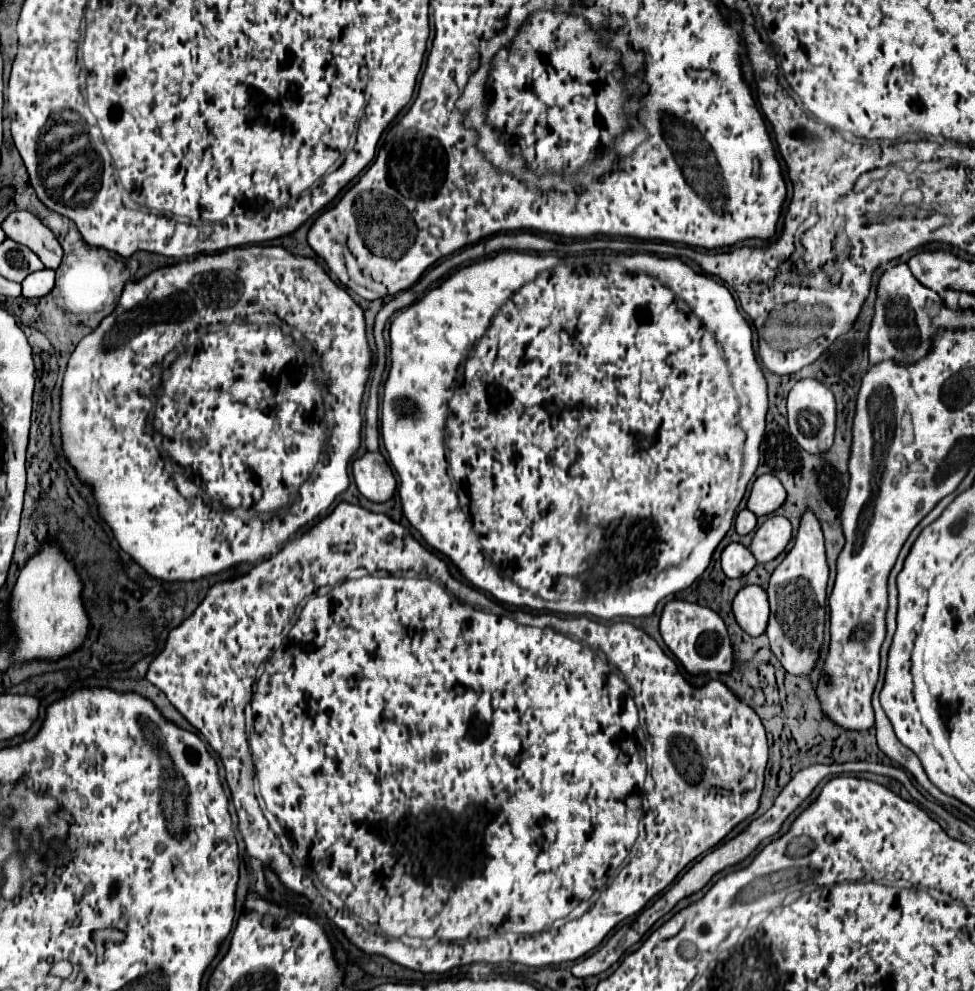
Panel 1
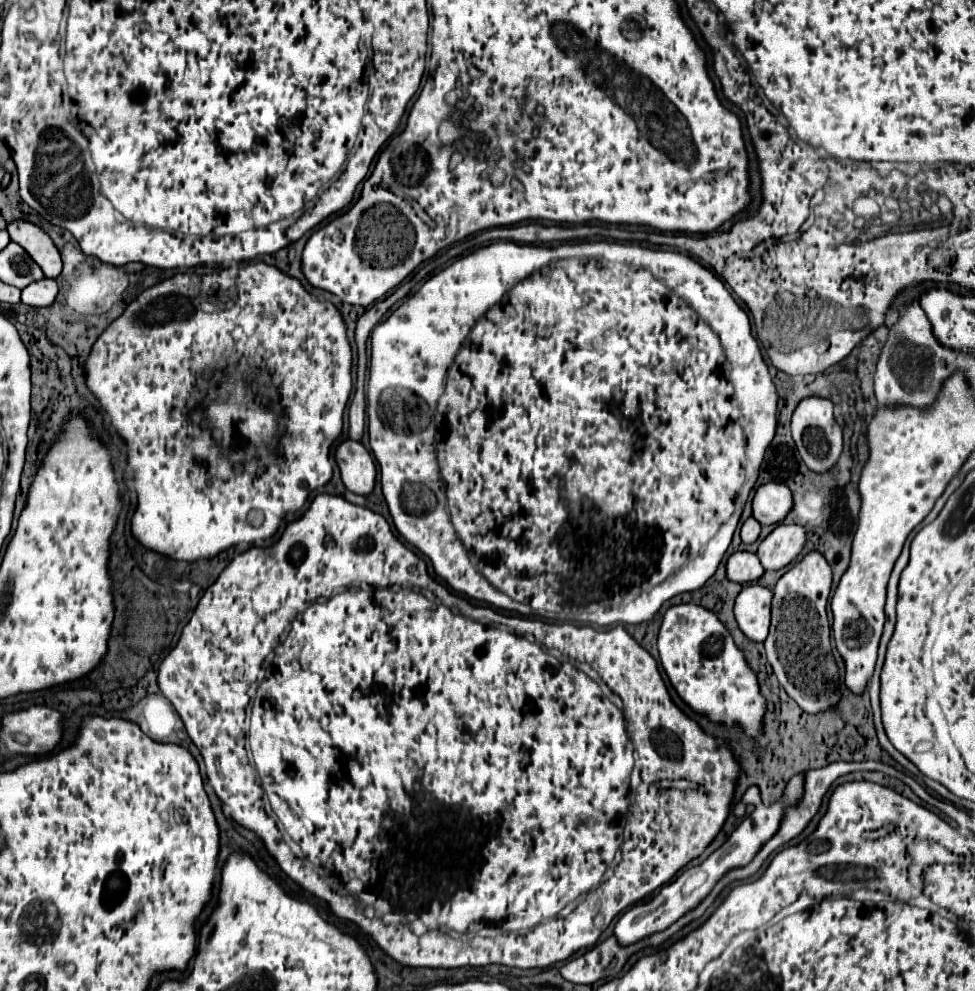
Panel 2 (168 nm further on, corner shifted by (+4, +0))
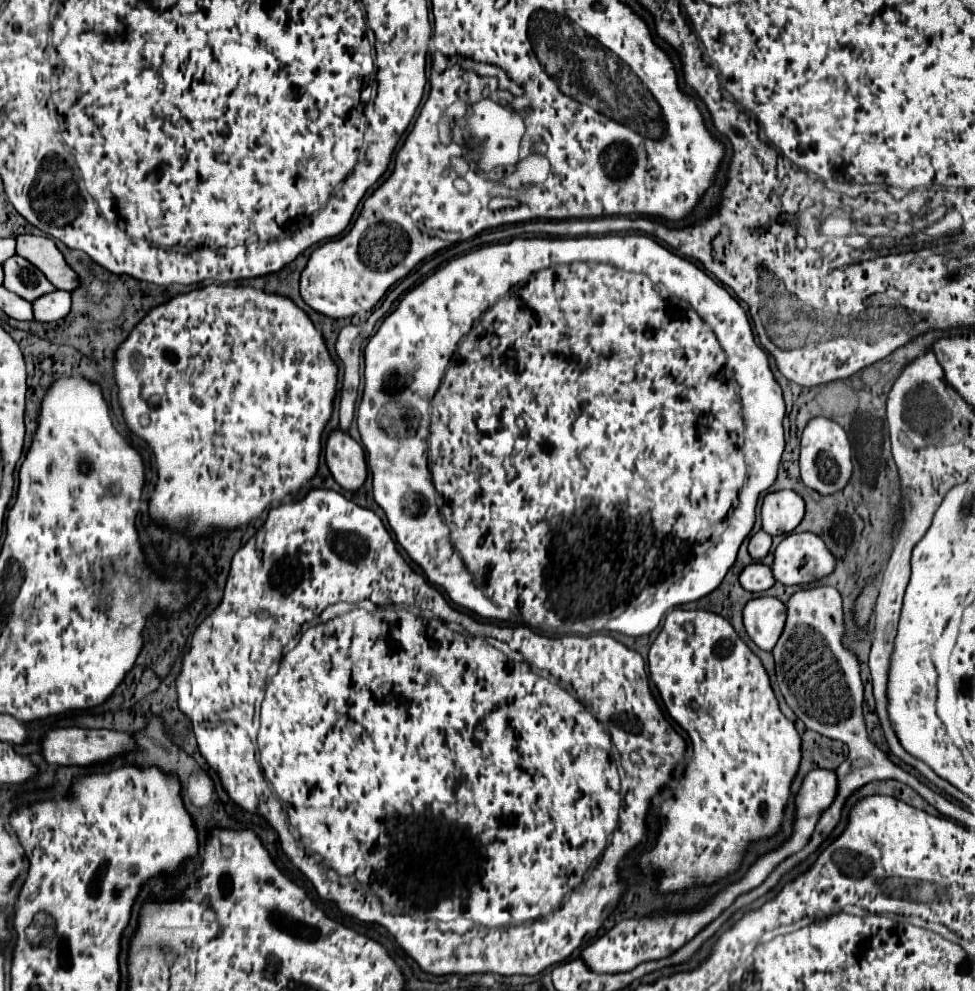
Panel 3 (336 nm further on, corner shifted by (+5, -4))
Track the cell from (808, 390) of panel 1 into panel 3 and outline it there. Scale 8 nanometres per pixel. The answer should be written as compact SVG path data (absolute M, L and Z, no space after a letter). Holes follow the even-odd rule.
M827 417L809 419L809 423L803 429L803 437L801 437L799 463L801 463L801 479L807 487L811 487L823 495L831 495L835 491L841 491L847 485L851 471L853 471L851 443L849 443L843 427Z

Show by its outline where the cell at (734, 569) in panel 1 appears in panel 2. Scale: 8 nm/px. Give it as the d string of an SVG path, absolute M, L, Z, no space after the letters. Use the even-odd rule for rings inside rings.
M738 551L728 559L726 573L730 581L748 583L748 581L758 581L764 575L764 567L760 565L760 559L754 553Z

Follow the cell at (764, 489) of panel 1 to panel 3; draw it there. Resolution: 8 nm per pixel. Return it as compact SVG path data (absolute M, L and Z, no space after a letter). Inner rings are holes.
M795 491L767 493L761 505L761 527L769 535L791 533L803 519L805 503Z

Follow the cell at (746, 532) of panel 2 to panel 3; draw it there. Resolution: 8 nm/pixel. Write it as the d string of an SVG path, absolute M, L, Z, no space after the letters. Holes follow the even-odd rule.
M757 531L755 535L751 535L747 549L753 559L761 559L767 555L769 547L771 547L771 535L767 535L765 531Z

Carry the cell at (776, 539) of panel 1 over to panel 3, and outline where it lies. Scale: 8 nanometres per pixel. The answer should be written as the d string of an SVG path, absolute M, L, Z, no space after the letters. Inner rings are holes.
M789 533L775 549L773 577L783 585L809 585L833 571L835 557L815 533Z

